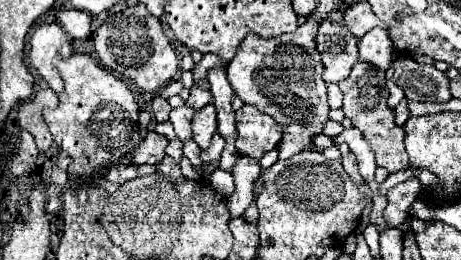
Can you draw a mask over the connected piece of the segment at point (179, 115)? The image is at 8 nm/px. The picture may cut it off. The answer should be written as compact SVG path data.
M178 107L173 108L169 115L169 121L172 121L174 131L178 135L180 141L190 141L190 121L192 121L192 115L196 111L190 109L190 107Z

